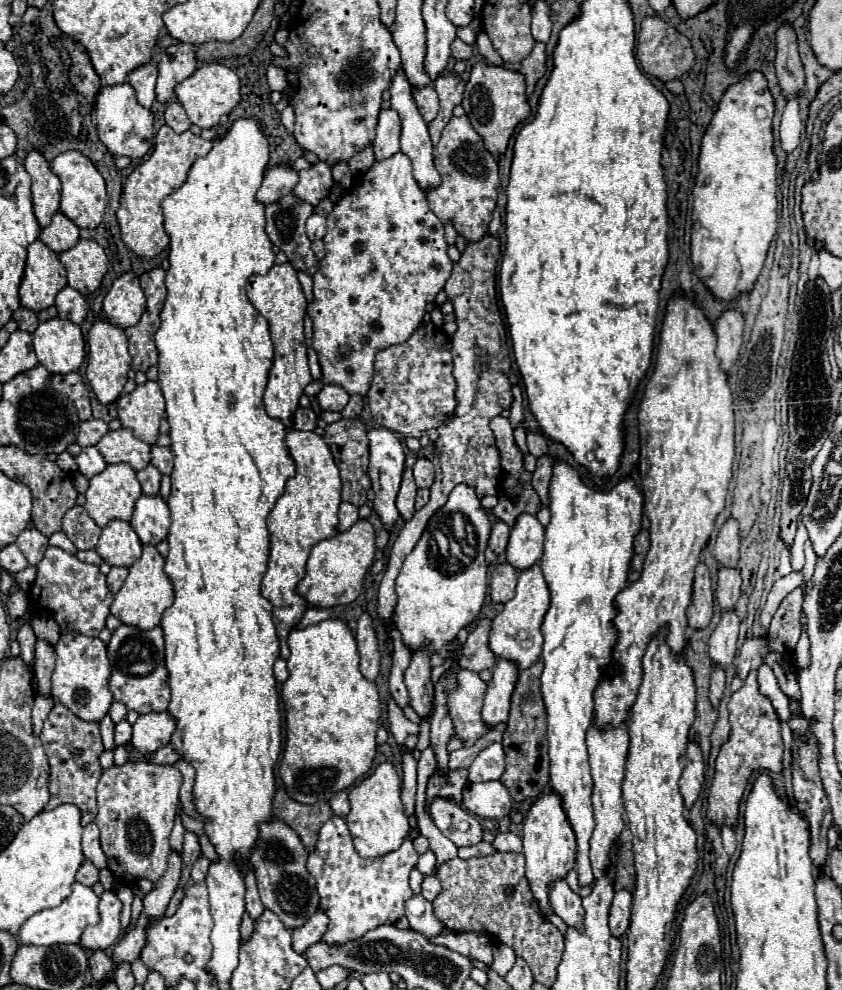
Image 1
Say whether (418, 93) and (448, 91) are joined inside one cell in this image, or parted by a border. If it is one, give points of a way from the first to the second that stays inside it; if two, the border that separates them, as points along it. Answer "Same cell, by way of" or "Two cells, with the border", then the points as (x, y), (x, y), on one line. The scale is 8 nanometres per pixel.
Two cells, with the border (426, 123), (431, 123), (431, 120), (434, 120), (437, 117), (439, 111), (438, 94), (435, 90), (435, 87), (432, 85)

